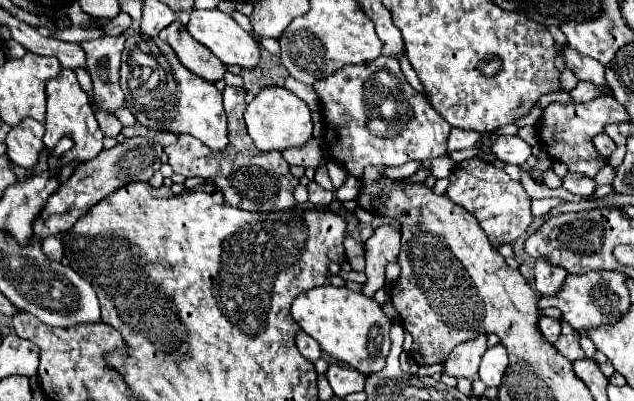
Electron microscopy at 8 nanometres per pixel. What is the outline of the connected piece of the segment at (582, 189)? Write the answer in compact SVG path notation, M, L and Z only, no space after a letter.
M567 173L563 179L561 179L563 187L569 191L569 193L575 193L575 195L591 195L595 191L595 181L589 179L589 177L583 177L583 175L571 175Z

